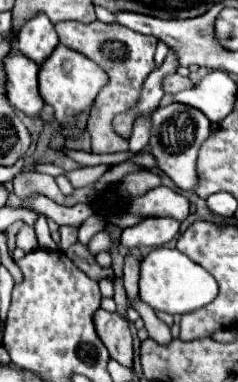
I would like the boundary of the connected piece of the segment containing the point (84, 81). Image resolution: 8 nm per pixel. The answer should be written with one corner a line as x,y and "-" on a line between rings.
58,45
54,53
42,63
38,73
38,85
40,85
40,97
44,103
54,107
54,119
60,125
72,125
76,123
78,115
92,107
96,95
104,85
108,85
108,75
88,57
84,57
78,51
72,51
64,45

